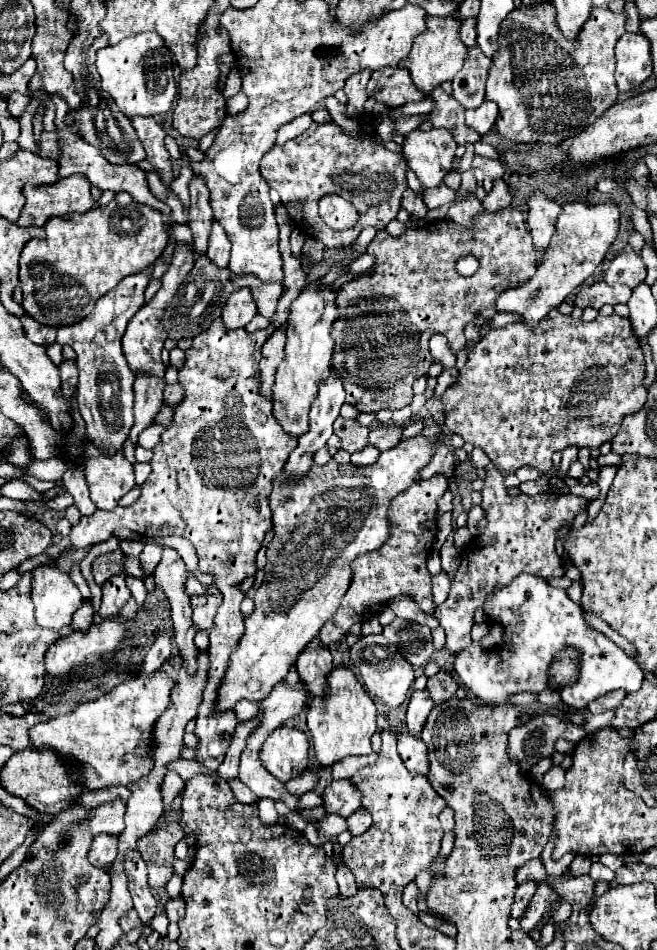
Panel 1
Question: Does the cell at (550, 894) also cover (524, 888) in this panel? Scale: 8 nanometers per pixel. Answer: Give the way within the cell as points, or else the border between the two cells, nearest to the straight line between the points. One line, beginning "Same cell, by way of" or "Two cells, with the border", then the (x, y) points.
Two cells, with the border (520, 919), (526, 916), (526, 913), (528, 912), (530, 906), (530, 901), (533, 899), (535, 892), (538, 890), (538, 885)

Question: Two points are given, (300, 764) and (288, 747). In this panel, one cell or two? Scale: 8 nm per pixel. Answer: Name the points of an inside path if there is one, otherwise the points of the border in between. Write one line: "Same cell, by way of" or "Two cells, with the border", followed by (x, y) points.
Same cell, by way of (295, 756)

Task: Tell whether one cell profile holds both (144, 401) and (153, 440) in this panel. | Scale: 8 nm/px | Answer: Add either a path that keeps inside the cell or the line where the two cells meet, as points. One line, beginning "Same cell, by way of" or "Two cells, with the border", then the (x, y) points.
Two cells, with the border (138, 444), (139, 434), (141, 434), (141, 432), (143, 432), (145, 428), (148, 428), (149, 426), (151, 426), (152, 423), (154, 423)

